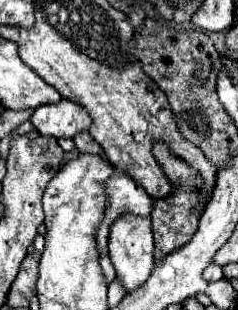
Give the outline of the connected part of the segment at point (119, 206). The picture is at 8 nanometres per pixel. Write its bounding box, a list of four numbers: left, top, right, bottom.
[97,169,153,253]

